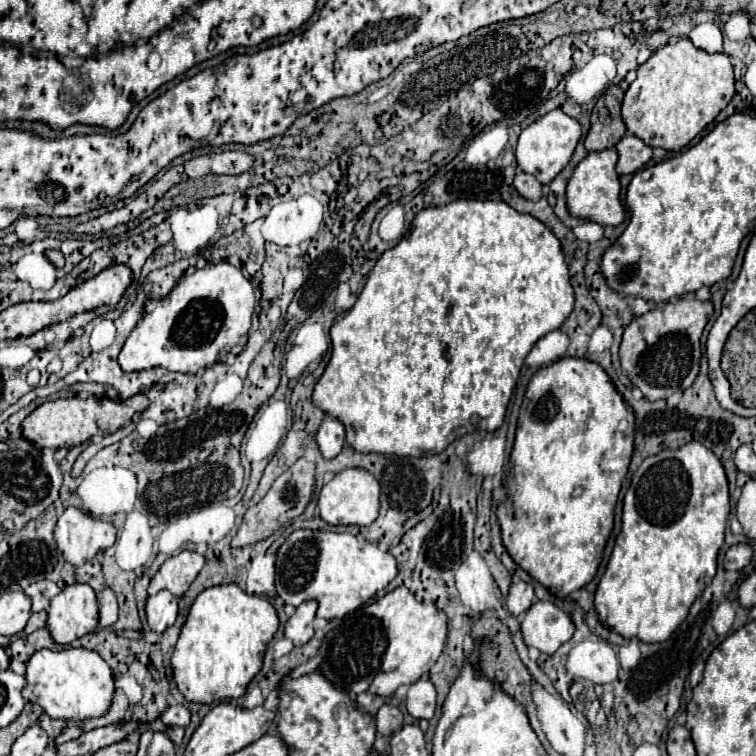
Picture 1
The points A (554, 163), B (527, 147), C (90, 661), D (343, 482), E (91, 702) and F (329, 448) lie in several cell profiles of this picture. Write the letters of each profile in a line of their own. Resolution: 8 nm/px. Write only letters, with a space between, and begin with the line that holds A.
A B
C E
D
F

